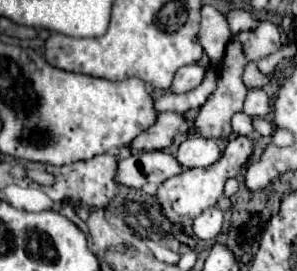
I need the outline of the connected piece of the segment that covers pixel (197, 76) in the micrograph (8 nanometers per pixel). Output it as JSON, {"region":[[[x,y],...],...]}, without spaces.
{"region":[[[187,65],[187,67],[181,67],[177,73],[175,73],[175,79],[169,87],[171,93],[187,93],[191,89],[195,89],[197,85],[201,85],[203,81],[203,75],[205,75],[205,69],[201,65]]]}

